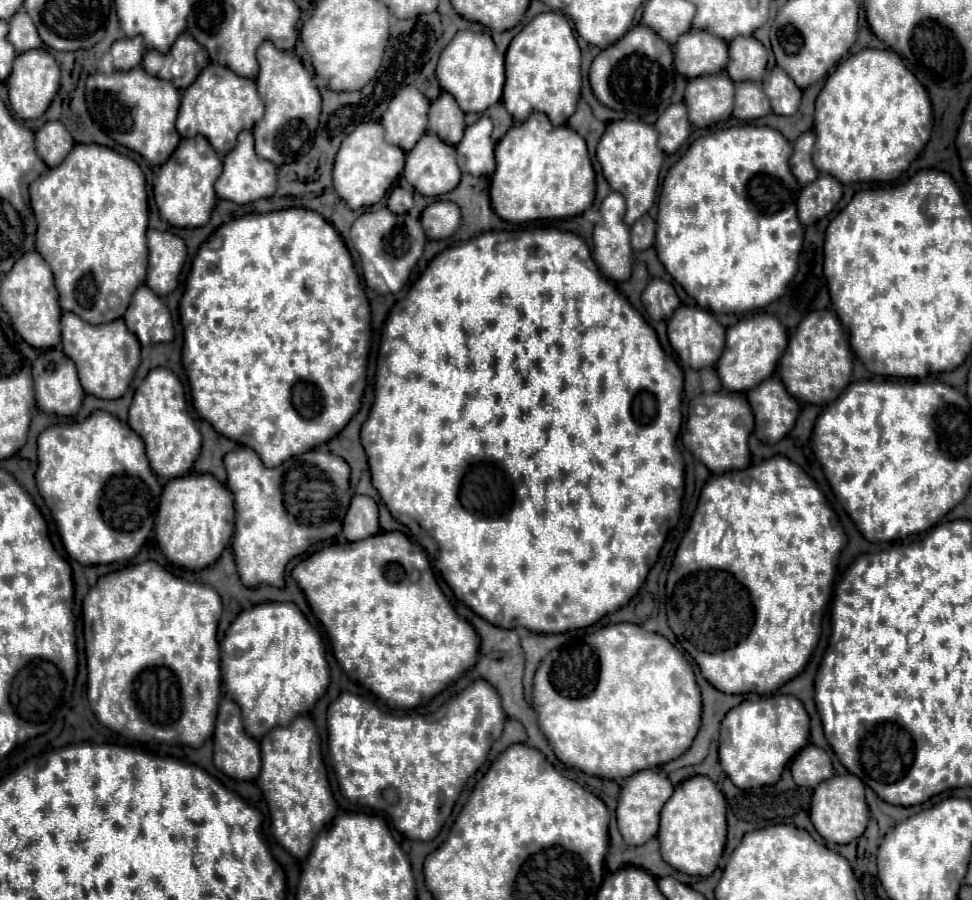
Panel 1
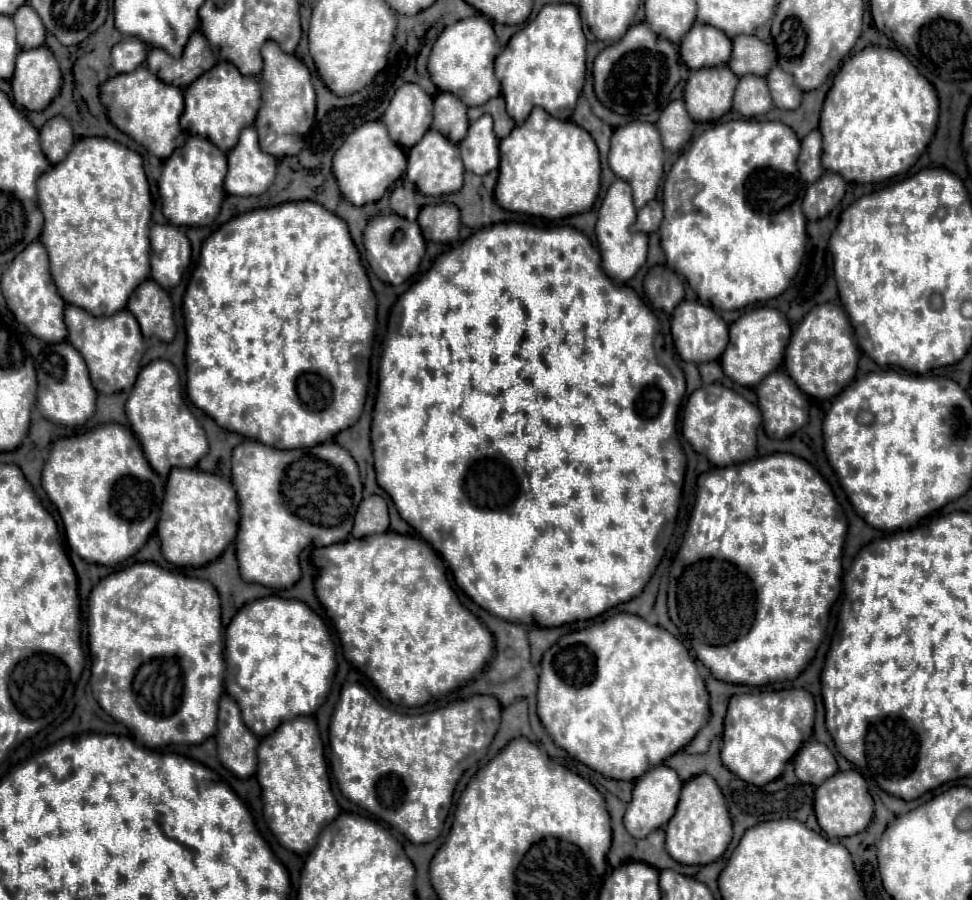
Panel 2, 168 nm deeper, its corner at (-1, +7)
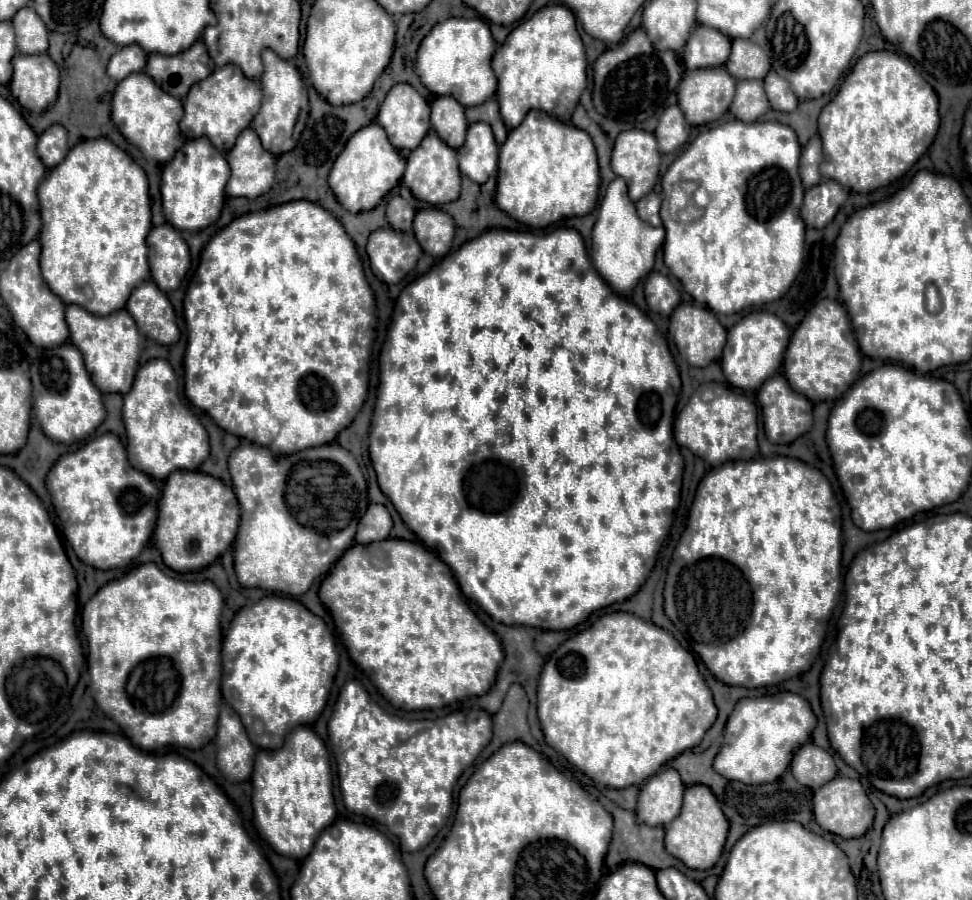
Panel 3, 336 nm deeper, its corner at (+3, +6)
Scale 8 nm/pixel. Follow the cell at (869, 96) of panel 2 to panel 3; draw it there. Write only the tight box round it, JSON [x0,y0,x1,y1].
[818,51,940,193]

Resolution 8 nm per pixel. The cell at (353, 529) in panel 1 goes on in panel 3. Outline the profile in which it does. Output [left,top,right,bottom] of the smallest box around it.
[356,503,392,543]

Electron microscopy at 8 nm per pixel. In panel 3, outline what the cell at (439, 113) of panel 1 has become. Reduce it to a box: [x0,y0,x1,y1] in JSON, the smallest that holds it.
[432,97,468,147]

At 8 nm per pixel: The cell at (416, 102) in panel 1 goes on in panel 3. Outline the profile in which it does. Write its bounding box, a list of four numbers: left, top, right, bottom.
[378,83,430,151]

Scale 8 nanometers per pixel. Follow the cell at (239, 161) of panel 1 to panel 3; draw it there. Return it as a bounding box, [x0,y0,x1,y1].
[226,129,276,197]

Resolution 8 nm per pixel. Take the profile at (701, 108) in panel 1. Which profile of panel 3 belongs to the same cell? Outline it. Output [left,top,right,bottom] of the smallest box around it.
[678,67,736,125]

